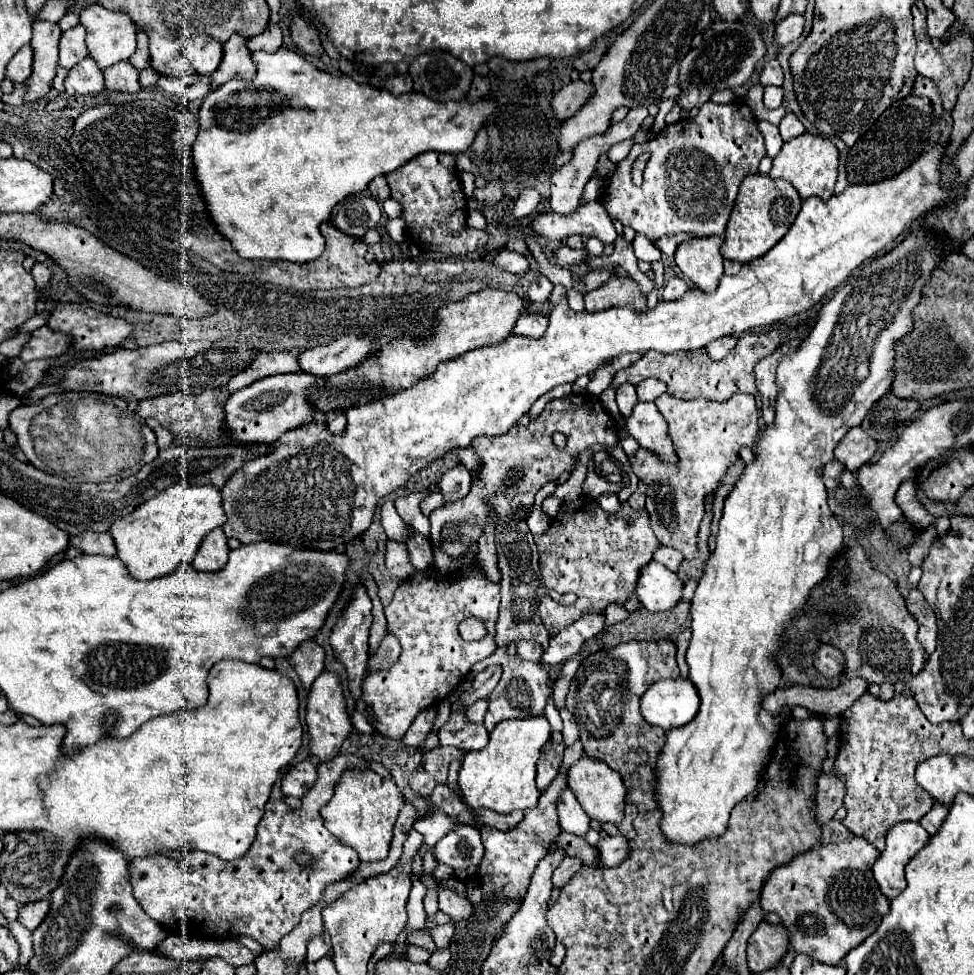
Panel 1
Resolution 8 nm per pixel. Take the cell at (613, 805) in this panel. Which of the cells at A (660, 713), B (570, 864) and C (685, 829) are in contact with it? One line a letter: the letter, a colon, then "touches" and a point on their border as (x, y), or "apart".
A: apart
B: apart
C: apart

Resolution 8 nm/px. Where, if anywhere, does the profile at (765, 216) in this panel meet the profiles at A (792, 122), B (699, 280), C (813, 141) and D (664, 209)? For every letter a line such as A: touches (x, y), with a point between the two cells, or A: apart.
A: apart
B: touches (720, 246)
C: touches (787, 182)
D: touches (735, 200)

